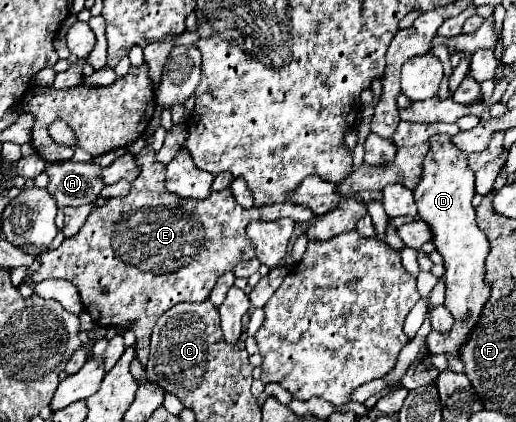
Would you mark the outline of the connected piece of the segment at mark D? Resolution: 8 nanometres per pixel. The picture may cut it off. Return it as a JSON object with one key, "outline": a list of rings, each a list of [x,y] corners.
{"outline":[[[439,134],[429,138],[431,152],[425,156],[421,182],[413,190],[415,204],[419,208],[419,218],[429,224],[433,234],[433,244],[437,252],[443,256],[445,266],[445,304],[453,314],[453,328],[447,334],[431,332],[427,336],[431,354],[459,354],[461,346],[467,342],[473,332],[477,318],[481,316],[483,306],[489,300],[491,286],[485,280],[485,258],[489,254],[489,242],[485,234],[479,230],[475,220],[475,208],[471,198],[475,196],[475,174],[467,168],[467,154],[455,150],[451,144],[451,136]]]}

